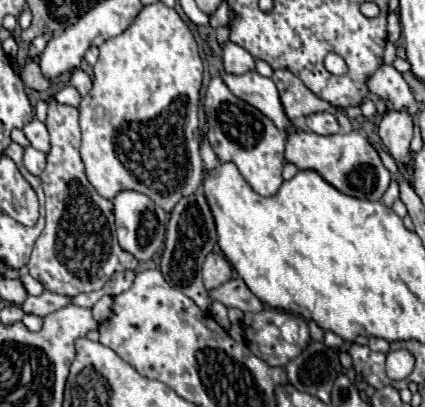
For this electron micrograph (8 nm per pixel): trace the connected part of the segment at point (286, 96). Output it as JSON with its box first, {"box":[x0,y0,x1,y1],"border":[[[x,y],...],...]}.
{"box":[272,69,336,121],"border":[[[288,69],[274,71],[272,81],[274,81],[276,87],[278,87],[282,107],[284,107],[286,117],[288,117],[290,121],[296,119],[296,117],[302,117],[302,115],[318,113],[318,111],[330,111],[330,113],[336,111],[330,103],[326,103],[326,101],[322,101],[320,97],[316,97],[316,95],[314,95],[296,75],[292,75]]]}

